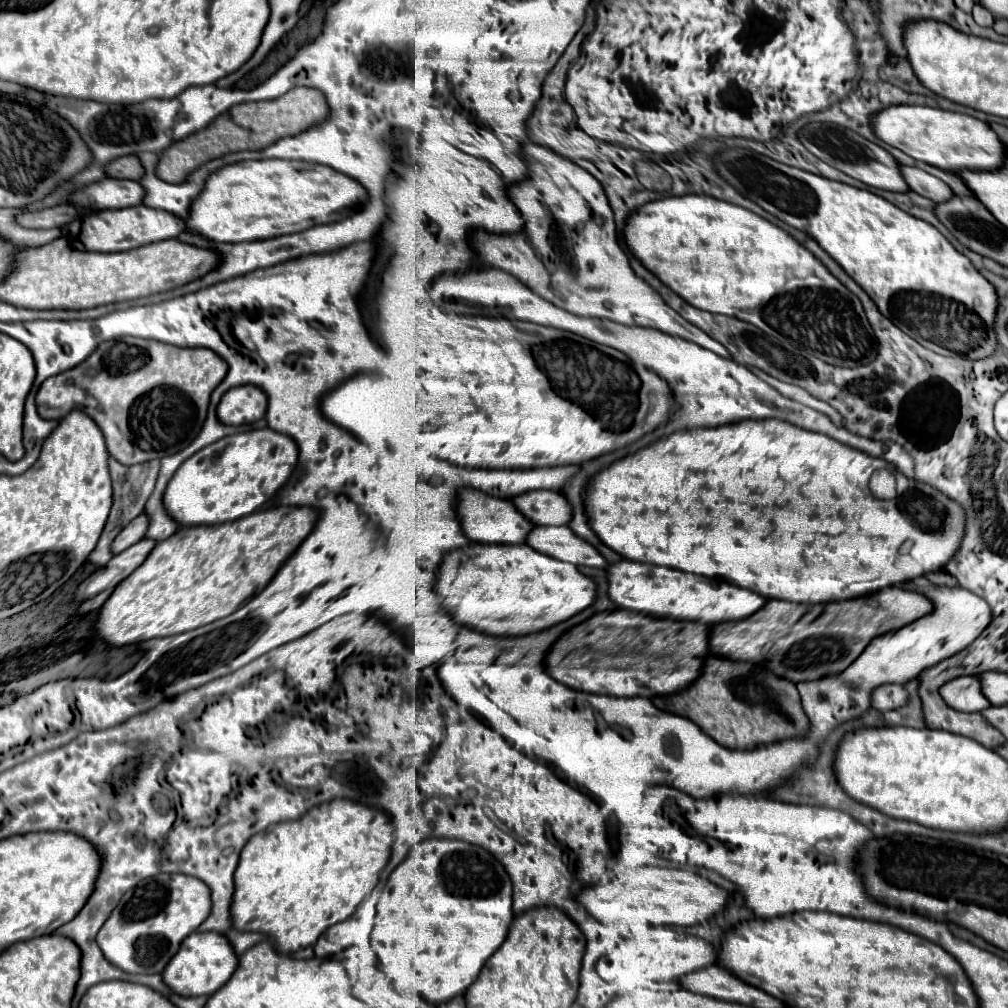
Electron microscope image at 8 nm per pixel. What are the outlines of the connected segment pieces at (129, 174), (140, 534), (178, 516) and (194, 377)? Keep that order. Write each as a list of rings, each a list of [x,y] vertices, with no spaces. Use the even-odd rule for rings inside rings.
[[[127,155],[127,157],[119,157],[115,161],[111,161],[107,165],[107,175],[113,179],[133,179],[139,181],[143,177],[143,169],[141,169],[141,161],[137,155]]]
[[[141,513],[139,517],[135,517],[135,519],[115,537],[115,541],[113,541],[113,545],[111,545],[111,551],[117,555],[117,553],[125,551],[127,547],[131,547],[133,543],[141,541],[141,539],[145,537],[147,527],[149,527],[149,515],[147,515],[147,513]]]
[[[269,427],[265,429],[253,429],[253,431],[243,431],[235,435],[227,435],[205,449],[197,451],[191,455],[171,477],[167,489],[165,489],[165,509],[167,513],[181,525],[191,527],[191,525],[217,525],[217,523],[227,523],[235,521],[239,517],[245,517],[253,513],[257,507],[261,507],[267,501],[265,493],[277,493],[283,483],[287,483],[287,477],[291,477],[295,465],[297,465],[297,443],[283,435],[277,433]]]
[[[119,337],[101,343],[87,361],[95,359],[101,361],[101,369],[95,377],[87,377],[87,393],[99,403],[99,407],[89,403],[81,385],[75,385],[71,379],[63,377],[65,373],[59,373],[47,379],[45,393],[37,393],[37,413],[43,419],[61,419],[71,409],[83,409],[103,431],[109,455],[123,465],[161,459],[185,449],[203,427],[211,391],[227,375],[227,363],[211,349],[171,347],[137,337]],[[139,349],[143,349],[149,359],[145,365],[135,369]]]

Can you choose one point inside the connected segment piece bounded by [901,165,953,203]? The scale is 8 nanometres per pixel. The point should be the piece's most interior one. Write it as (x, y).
(926, 185)

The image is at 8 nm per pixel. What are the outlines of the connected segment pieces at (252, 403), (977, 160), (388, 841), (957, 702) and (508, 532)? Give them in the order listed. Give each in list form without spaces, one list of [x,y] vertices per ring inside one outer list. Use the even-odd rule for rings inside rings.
[[[239,385],[223,393],[217,405],[217,417],[225,425],[249,425],[259,421],[267,409],[267,395],[257,385]]]
[[[893,105],[873,117],[873,131],[885,143],[901,149],[909,157],[951,173],[963,169],[995,171],[1005,163],[1005,145],[999,141],[997,133],[987,123],[963,113],[919,105]]]
[[[333,799],[311,807],[295,821],[269,825],[253,835],[241,851],[235,871],[233,893],[233,925],[239,931],[261,931],[275,939],[281,953],[291,953],[315,945],[317,937],[331,925],[349,919],[367,893],[377,885],[379,871],[387,865],[393,845],[391,817],[369,805],[359,805],[349,799]]]
[[[965,675],[949,681],[939,689],[941,697],[957,711],[983,711],[991,707],[981,691],[981,681],[977,675]]]
[[[463,489],[457,497],[457,513],[463,525],[463,533],[477,543],[497,543],[497,545],[523,545],[527,541],[527,535],[535,527],[527,517],[515,509],[515,505],[509,499],[499,499],[485,495],[475,489]]]

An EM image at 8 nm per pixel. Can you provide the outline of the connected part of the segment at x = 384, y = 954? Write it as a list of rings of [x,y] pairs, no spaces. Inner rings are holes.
[[[429,837],[425,841],[419,841],[411,853],[407,855],[407,859],[395,867],[395,871],[391,873],[385,889],[381,891],[379,903],[377,903],[377,915],[375,915],[375,927],[371,931],[371,947],[377,953],[379,959],[379,969],[391,979],[391,987],[393,991],[417,991],[423,999],[427,999],[433,1005],[439,1005],[443,1001],[449,1001],[461,993],[465,993],[465,989],[477,979],[481,967],[487,963],[487,959],[497,951],[497,947],[501,947],[501,943],[505,941],[507,933],[509,933],[509,925],[513,921],[513,887],[511,887],[511,879],[505,871],[505,867],[493,857],[493,853],[489,853],[487,849],[479,847],[479,845],[471,845],[467,841],[459,841],[459,839],[437,839],[437,837]]]

